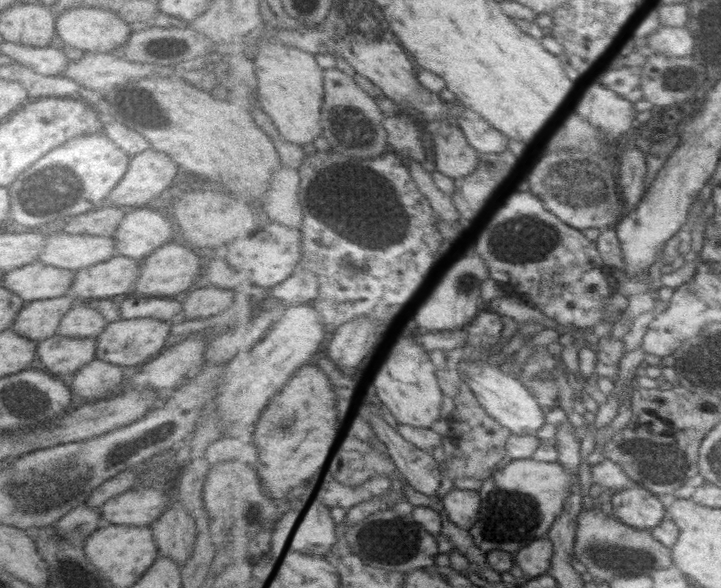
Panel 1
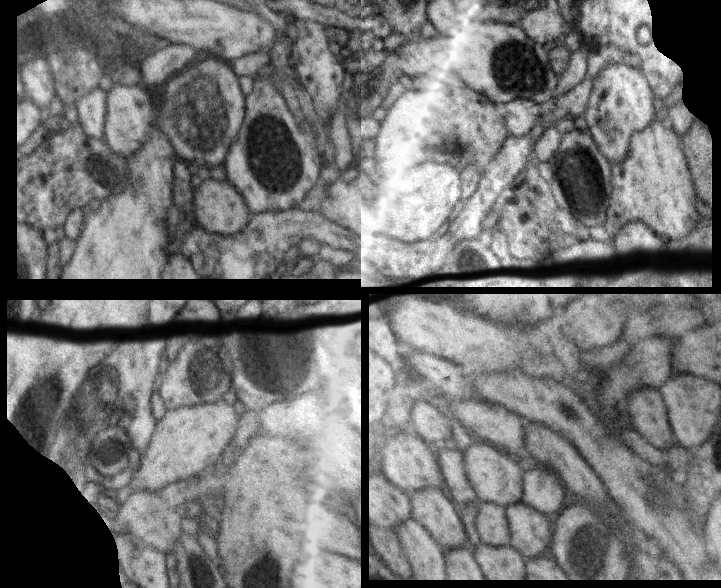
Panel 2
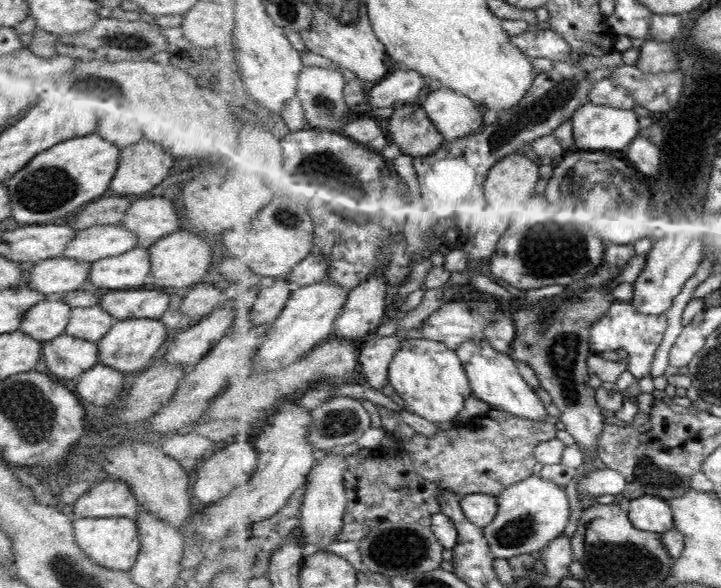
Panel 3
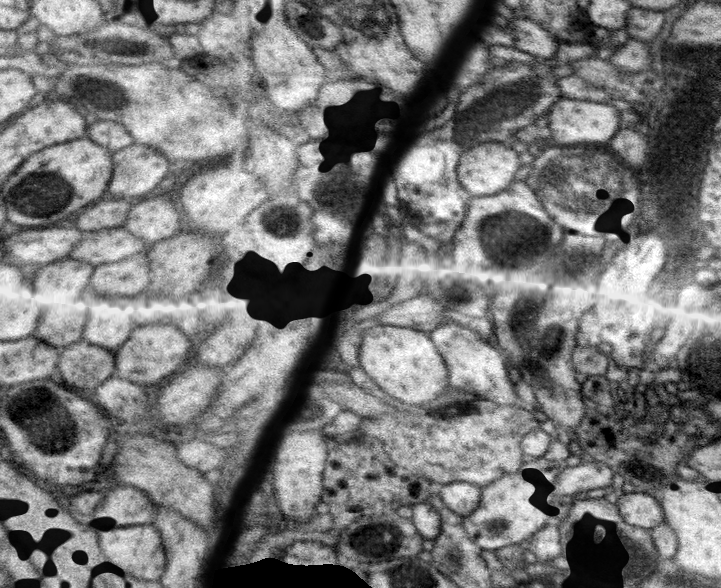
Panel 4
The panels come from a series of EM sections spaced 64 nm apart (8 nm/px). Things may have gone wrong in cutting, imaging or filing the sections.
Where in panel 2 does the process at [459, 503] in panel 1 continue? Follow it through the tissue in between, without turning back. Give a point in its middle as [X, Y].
[521, 115]

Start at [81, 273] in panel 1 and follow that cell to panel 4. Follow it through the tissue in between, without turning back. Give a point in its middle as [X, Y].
[131, 276]

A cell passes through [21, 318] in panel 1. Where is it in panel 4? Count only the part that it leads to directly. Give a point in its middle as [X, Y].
[63, 325]

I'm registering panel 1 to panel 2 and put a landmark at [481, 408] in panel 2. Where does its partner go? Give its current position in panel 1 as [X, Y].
[199, 354]

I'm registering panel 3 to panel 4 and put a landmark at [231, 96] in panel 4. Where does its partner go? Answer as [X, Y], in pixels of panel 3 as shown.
[214, 87]

